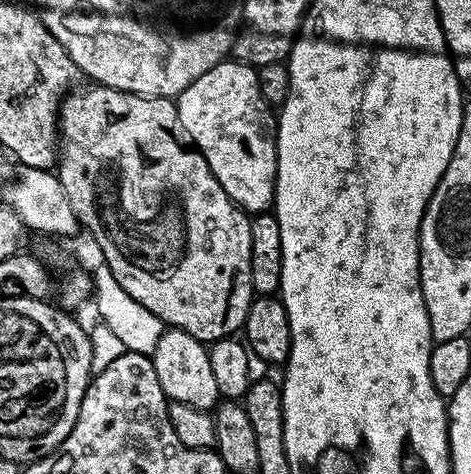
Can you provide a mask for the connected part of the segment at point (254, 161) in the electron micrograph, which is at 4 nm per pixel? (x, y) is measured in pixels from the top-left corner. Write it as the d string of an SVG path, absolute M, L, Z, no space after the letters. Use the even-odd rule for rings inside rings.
M236 60L220 62L175 101L188 141L205 157L223 192L250 215L268 211L277 193L277 118L259 92L256 69Z

